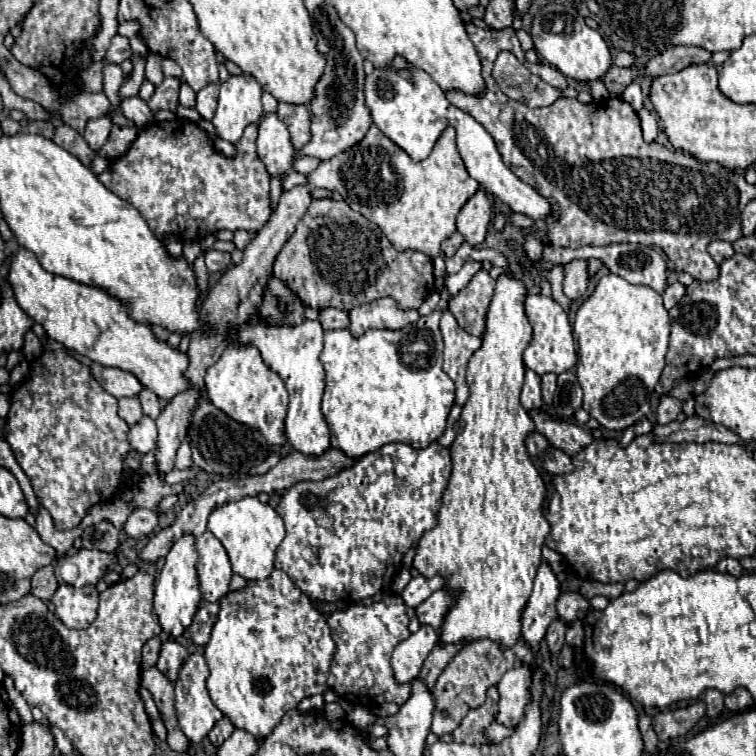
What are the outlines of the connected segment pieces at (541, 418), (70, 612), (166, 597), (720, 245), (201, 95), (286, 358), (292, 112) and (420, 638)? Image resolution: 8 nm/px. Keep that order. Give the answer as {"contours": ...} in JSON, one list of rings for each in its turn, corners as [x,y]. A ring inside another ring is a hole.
{"contours":[[[[543,410],[531,412],[531,418],[535,422],[535,430],[541,432],[553,448],[567,452],[571,458],[577,456],[583,448],[595,440],[591,436],[591,432],[587,432],[571,422],[557,422],[557,418],[545,414]]],[[[61,584],[51,596],[51,602],[55,604],[57,618],[67,628],[87,628],[97,616],[97,598],[99,592],[95,586],[75,588]]],[[[185,534],[167,552],[165,566],[163,566],[163,570],[161,570],[161,574],[159,574],[157,582],[155,582],[155,612],[159,616],[161,628],[173,638],[181,636],[183,630],[189,628],[189,624],[191,624],[191,620],[193,620],[193,616],[195,616],[195,612],[199,608],[199,602],[201,602],[195,564],[197,564],[195,536]]],[[[713,240],[709,246],[707,246],[707,252],[711,254],[711,258],[721,264],[725,258],[733,256],[733,244],[731,242],[723,242],[723,240]]],[[[207,84],[197,92],[197,112],[205,120],[213,120],[215,108],[217,108],[217,96],[219,96],[219,86],[217,84]]],[[[305,320],[299,326],[275,326],[265,322],[261,326],[249,326],[245,332],[237,332],[231,338],[239,338],[241,344],[255,344],[271,370],[275,370],[291,396],[291,404],[285,418],[285,434],[293,450],[305,456],[321,456],[329,448],[329,426],[321,414],[321,396],[325,388],[325,370],[319,362],[323,350],[323,328],[319,320]]],[[[279,102],[277,116],[289,128],[295,150],[301,150],[301,146],[311,140],[311,132],[309,132],[309,124],[311,124],[311,120],[309,120],[311,118],[309,104]]],[[[425,624],[393,648],[391,666],[395,670],[397,682],[411,682],[419,674],[419,668],[423,666],[423,660],[435,646],[437,638],[437,632]]]]}

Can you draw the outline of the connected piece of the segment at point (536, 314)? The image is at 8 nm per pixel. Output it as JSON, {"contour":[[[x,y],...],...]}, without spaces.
{"contour":[[[529,294],[525,300],[525,312],[533,326],[533,342],[525,350],[525,366],[539,376],[553,372],[561,374],[571,370],[577,364],[577,350],[573,340],[573,330],[567,320],[567,312],[553,300],[543,294]]]}

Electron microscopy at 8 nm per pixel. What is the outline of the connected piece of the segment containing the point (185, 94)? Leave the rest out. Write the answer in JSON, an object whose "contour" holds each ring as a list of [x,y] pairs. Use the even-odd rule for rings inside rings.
{"contour":[[[181,84],[181,92],[179,92],[179,102],[181,106],[187,106],[187,108],[193,108],[195,106],[195,92],[191,90],[189,84]]]}

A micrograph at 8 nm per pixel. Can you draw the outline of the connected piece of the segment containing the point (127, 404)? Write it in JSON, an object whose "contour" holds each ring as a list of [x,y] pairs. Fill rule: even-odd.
{"contour":[[[119,398],[119,416],[129,424],[137,424],[143,416],[141,412],[141,404],[137,398]]]}

